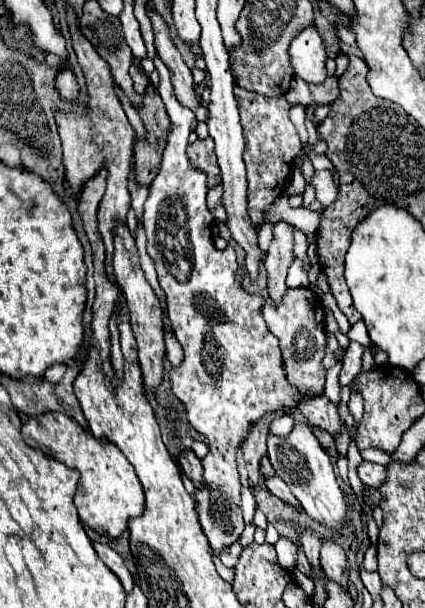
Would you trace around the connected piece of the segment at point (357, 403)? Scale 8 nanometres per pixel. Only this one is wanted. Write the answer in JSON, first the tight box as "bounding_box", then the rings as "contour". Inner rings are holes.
{"bounding_box":[348,388,364,428],"contour":[[[352,388],[350,402],[348,402],[348,412],[352,414],[352,418],[354,418],[354,426],[358,428],[360,422],[362,422],[362,416],[364,416],[364,398],[362,398],[362,394],[360,394],[358,388]]]}

